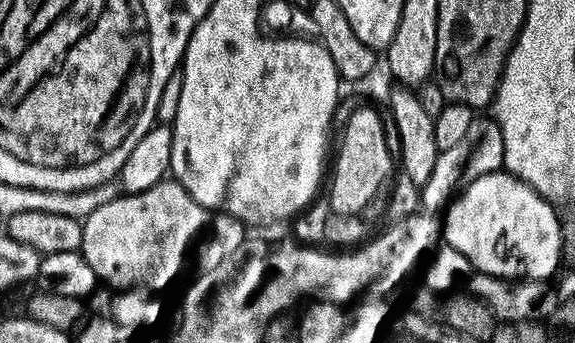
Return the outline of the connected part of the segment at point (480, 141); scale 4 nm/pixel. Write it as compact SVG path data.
M488 115L473 116L466 135L454 147L440 151L434 159L434 171L430 171L430 179L420 186L421 206L428 211L443 210L452 204L460 190L474 183L474 179L482 179L482 175L499 173L503 169L504 140L500 124Z

